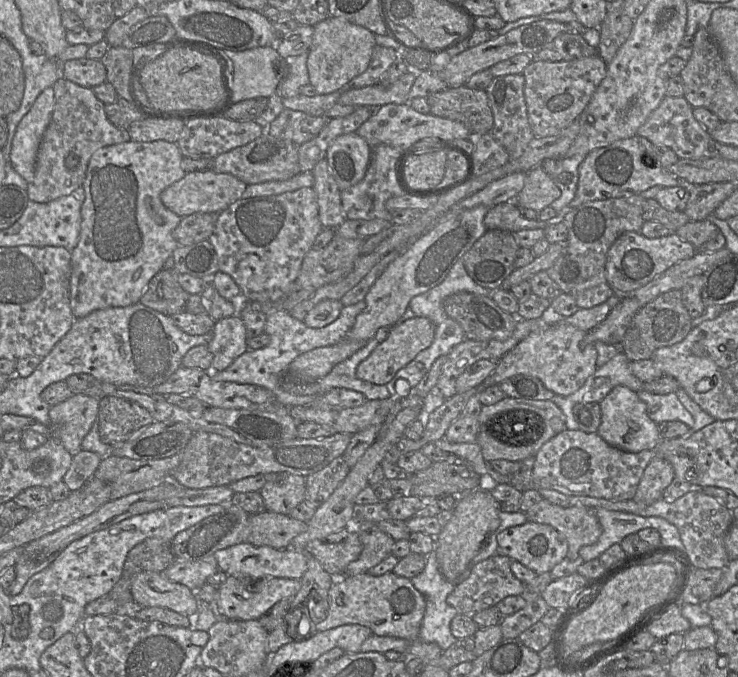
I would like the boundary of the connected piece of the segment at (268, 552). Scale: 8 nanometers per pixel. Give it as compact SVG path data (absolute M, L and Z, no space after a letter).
M249 542L221 549L215 552L213 559L217 562L218 570L235 577L247 575L255 578L275 577L300 580L307 570L308 564L308 556L304 551L290 547L276 549L270 546L256 546Z

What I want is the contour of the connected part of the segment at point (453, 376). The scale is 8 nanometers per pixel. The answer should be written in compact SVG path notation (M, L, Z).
M549 312L541 319L519 319L512 336L504 341L476 341L467 339L455 346L447 355L447 360L442 366L435 387L440 390L444 398L448 399L453 397L457 394L457 379L468 367L479 360L500 360L531 332L546 325L545 321L558 322L559 319L562 318L563 317L553 316L553 314Z

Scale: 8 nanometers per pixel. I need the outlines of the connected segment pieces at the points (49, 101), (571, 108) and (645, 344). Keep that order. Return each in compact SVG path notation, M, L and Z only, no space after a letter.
M47 87L19 122L12 140L9 163L28 183L35 177L38 149L50 123L54 103L54 90Z
M598 55L571 61L532 60L524 69L524 96L529 123L535 137L558 134L578 118L606 77L607 63Z
M672 290L659 295L644 305L633 317L620 345L630 361L650 359L655 350L672 346L682 341L694 328L680 290Z

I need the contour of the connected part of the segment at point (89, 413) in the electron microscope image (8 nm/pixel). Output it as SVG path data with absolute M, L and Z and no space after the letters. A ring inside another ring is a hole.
M73 394L69 399L50 407L49 417L54 436L74 456L97 420L99 400L84 394Z

